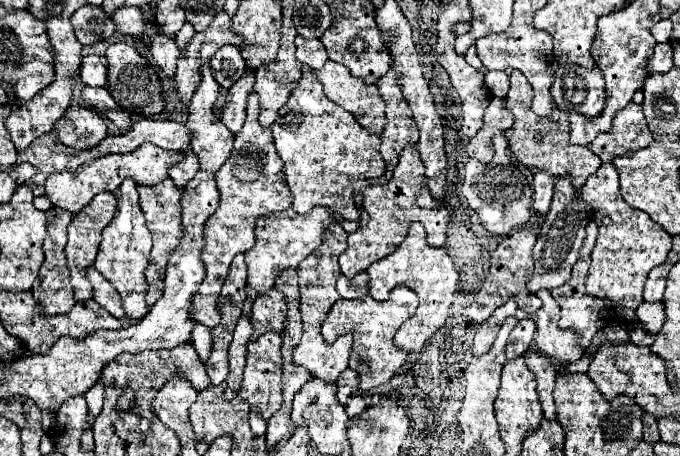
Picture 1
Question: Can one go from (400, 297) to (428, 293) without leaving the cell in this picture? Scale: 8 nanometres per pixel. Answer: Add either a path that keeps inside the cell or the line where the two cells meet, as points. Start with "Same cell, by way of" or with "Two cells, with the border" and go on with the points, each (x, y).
Two cells, with the border (369, 295), (375, 300), (387, 301), (392, 290), (402, 285), (410, 288), (419, 297), (415, 315), (399, 328), (394, 339), (397, 348), (408, 352)

